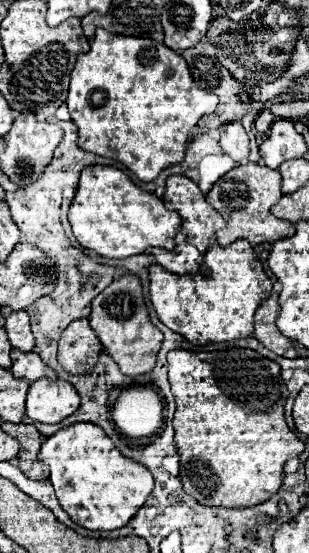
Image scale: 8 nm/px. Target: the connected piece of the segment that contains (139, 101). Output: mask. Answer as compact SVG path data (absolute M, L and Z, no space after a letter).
M98 28L90 42L90 52L80 54L76 60L66 104L70 108L72 122L78 126L78 146L82 150L112 158L134 172L138 180L152 182L164 168L184 160L192 128L204 114L216 110L218 96L200 90L190 76L188 64L166 44L154 42L152 38L112 34Z

